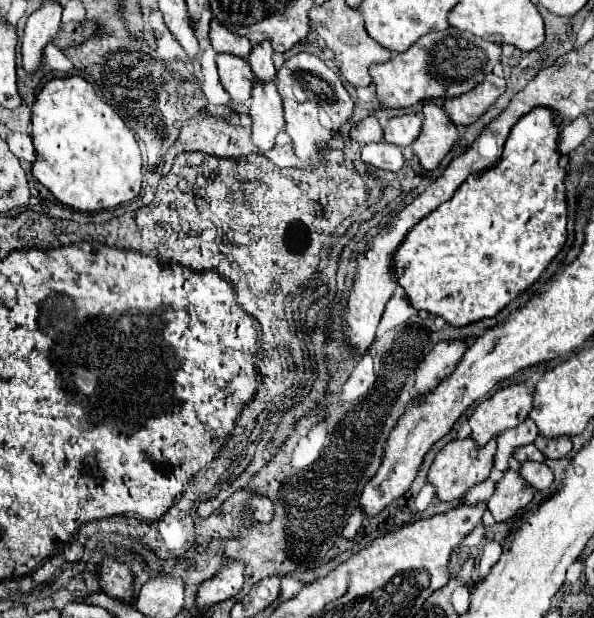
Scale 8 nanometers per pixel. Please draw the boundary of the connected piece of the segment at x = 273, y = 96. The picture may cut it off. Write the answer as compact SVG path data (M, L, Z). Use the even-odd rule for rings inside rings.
M254 81L252 87L252 101L250 101L250 119L252 119L252 141L260 151L268 151L274 147L276 133L284 129L284 113L282 113L282 101L276 91L276 83L268 81L262 85L262 81Z

